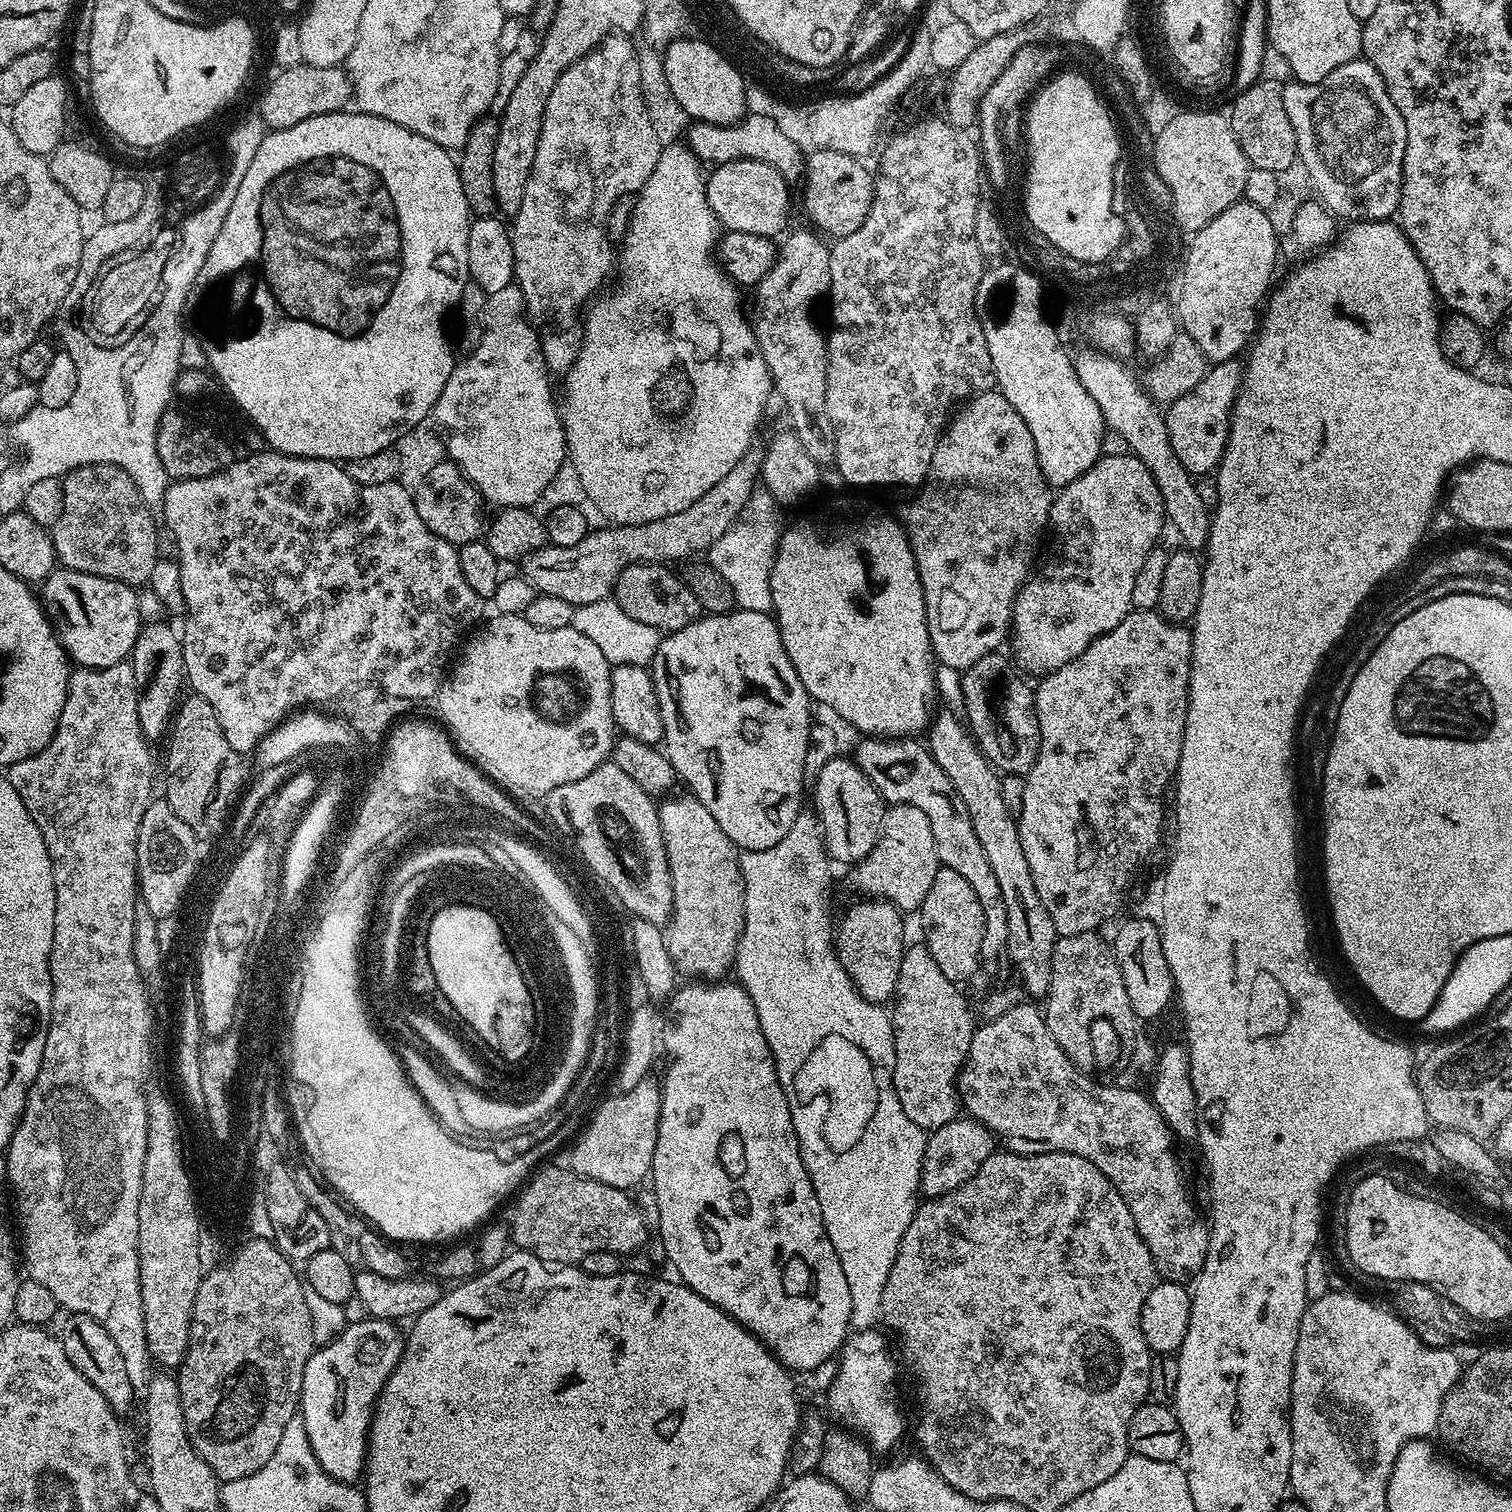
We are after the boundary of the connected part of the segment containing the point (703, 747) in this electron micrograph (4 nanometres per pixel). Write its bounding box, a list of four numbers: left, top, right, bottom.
[650,609,814,852]

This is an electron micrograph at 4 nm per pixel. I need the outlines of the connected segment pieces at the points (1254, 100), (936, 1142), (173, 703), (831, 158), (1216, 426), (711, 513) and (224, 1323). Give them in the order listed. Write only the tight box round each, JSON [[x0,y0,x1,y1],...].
[[1230,78,1298,174],[920,1118,998,1197],[130,622,186,741],[804,147,874,238],[1164,359,1244,477],[520,447,763,607],[175,1239,314,1482]]

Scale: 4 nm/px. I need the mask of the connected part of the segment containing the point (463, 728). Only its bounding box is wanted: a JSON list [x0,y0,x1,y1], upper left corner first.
[434,614,618,798]

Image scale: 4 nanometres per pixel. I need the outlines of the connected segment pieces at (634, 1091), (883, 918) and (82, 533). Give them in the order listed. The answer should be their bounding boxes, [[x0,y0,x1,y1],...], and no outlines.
[[572,1078,660,1190],[834,898,906,1005],[50,464,158,586]]

